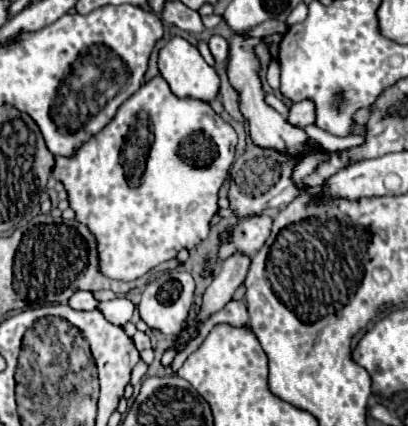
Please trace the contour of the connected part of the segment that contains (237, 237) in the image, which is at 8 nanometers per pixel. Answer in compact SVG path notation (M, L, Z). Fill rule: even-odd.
M255 215L251 219L237 221L231 229L227 229L235 231L235 235L231 235L231 243L223 243L223 247L219 247L219 259L227 259L231 251L243 251L245 255L253 257L255 251L259 251L259 247L263 247L263 243L267 241L271 223L273 219L269 215Z

